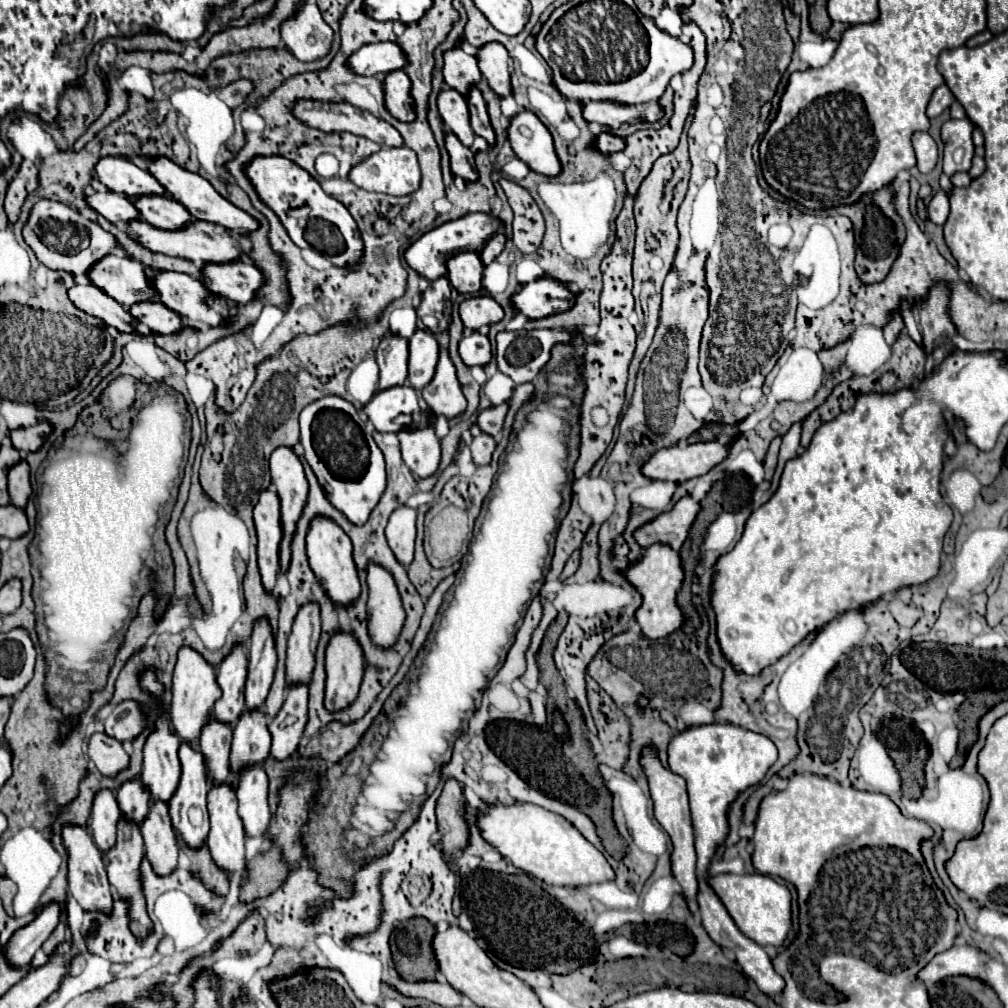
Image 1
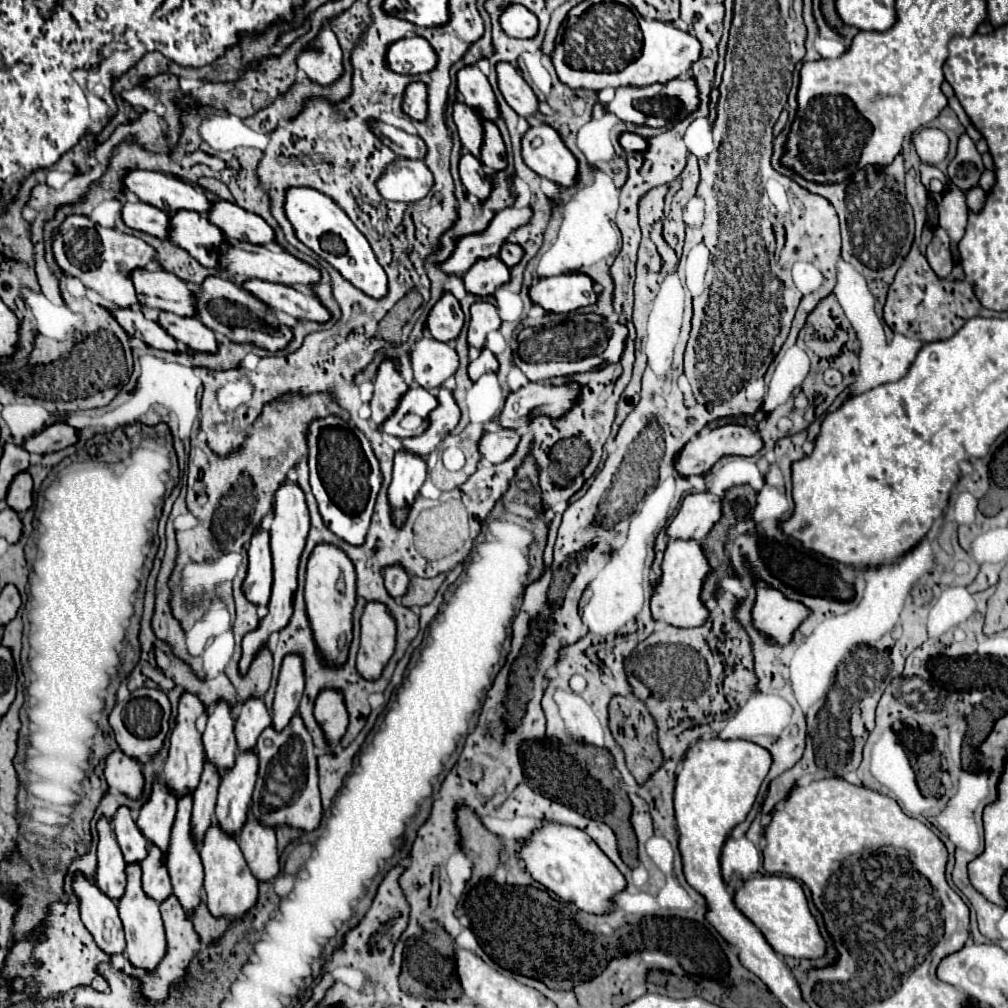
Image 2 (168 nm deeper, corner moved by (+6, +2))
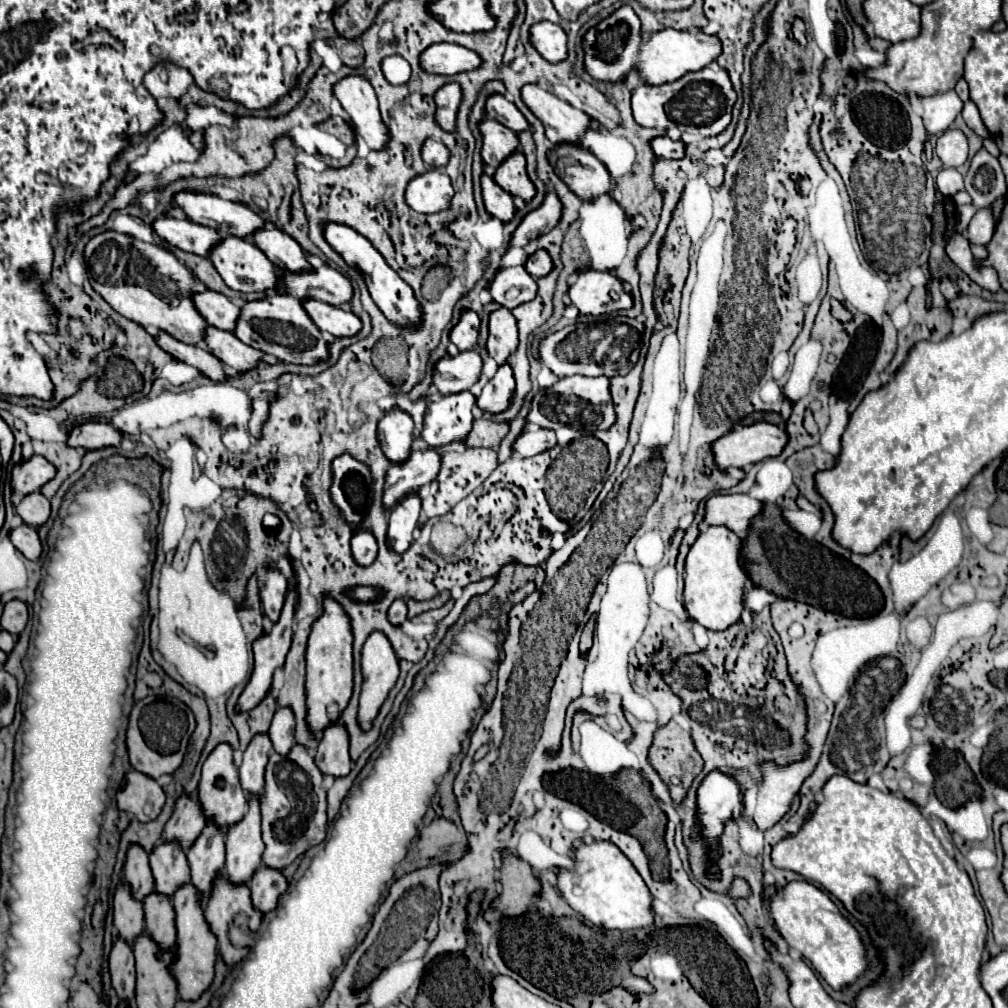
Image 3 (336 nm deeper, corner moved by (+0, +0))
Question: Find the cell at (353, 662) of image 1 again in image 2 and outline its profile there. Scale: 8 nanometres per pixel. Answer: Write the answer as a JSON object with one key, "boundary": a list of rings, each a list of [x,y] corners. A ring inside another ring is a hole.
{"boundary":[[[338,690],[320,692],[314,708],[314,718],[324,732],[326,744],[334,750],[348,728],[348,712],[342,702],[342,694],[338,694]]]}

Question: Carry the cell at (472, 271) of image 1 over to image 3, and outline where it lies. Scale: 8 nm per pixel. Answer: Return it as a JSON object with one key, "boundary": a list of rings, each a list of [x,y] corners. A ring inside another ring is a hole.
{"boundary":[[[524,266],[504,268],[496,272],[492,282],[488,284],[488,292],[494,302],[506,308],[514,308],[536,296],[536,282],[524,270]]]}

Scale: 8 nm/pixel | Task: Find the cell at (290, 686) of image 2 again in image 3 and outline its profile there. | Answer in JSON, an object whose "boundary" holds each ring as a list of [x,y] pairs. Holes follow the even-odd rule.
{"boundary":[[[284,706],[284,708],[276,710],[276,716],[272,720],[268,734],[274,744],[274,750],[278,754],[286,756],[294,744],[294,712],[292,712],[292,708]]]}

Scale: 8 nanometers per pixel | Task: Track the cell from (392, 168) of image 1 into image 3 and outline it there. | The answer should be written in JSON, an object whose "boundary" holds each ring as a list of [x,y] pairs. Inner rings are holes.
{"boundary":[[[428,168],[420,176],[414,176],[406,188],[406,204],[422,214],[432,214],[448,208],[454,190],[450,178],[440,168]]]}

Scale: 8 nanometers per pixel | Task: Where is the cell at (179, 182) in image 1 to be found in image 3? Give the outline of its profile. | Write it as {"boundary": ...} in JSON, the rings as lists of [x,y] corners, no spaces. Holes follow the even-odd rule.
{"boundary":[[[274,226],[260,228],[260,232],[252,236],[252,244],[256,244],[278,268],[286,268],[290,272],[310,268],[310,264],[304,260],[304,250],[298,246],[298,242]]]}

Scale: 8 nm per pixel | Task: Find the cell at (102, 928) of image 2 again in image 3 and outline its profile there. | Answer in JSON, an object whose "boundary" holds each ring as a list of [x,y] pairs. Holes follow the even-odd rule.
{"boundary":[[[114,940],[112,950],[110,950],[110,958],[108,958],[108,966],[110,966],[110,976],[112,976],[112,986],[118,994],[118,998],[134,998],[134,954],[132,948],[128,948],[128,944],[124,944],[124,940]]]}

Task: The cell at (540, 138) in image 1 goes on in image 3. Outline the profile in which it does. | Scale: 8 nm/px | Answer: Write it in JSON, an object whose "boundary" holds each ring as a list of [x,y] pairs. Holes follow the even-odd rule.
{"boundary":[[[560,144],[560,148],[554,146],[548,152],[548,158],[560,180],[582,200],[592,200],[594,196],[610,192],[610,174],[590,150]]]}

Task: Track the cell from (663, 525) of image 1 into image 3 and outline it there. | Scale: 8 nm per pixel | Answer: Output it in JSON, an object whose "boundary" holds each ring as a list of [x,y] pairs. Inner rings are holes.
{"boundary":[[[714,494],[706,500],[706,514],[700,526],[726,526],[738,536],[746,536],[750,518],[756,516],[760,508],[762,502],[748,494]]]}

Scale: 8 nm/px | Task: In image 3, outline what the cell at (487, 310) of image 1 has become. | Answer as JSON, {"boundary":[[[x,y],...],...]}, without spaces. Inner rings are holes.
{"boundary":[[[498,308],[488,316],[488,340],[486,352],[498,364],[504,364],[510,352],[516,350],[518,344],[518,328],[516,320],[508,308]]]}

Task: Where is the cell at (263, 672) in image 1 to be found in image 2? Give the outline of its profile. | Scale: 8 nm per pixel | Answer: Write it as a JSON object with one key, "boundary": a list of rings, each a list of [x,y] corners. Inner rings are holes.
{"boundary":[[[252,698],[250,702],[244,702],[238,714],[240,716],[234,730],[238,752],[252,752],[256,748],[256,740],[262,734],[262,730],[272,724],[270,714],[260,698]]]}

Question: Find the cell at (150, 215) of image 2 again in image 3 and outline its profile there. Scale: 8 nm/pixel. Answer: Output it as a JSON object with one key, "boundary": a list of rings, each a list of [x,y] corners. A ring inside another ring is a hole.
{"boundary":[[[168,216],[156,218],[152,222],[152,230],[170,246],[200,256],[206,256],[208,250],[220,242],[220,234],[216,230],[190,220],[178,220]]]}

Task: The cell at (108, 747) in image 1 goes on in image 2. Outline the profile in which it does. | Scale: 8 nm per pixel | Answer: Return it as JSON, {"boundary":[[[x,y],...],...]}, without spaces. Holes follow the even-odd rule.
{"boundary":[[[116,750],[108,756],[104,776],[108,780],[110,790],[120,792],[132,800],[138,800],[144,792],[142,764],[138,760],[126,758],[126,754],[122,754],[120,750]]]}

